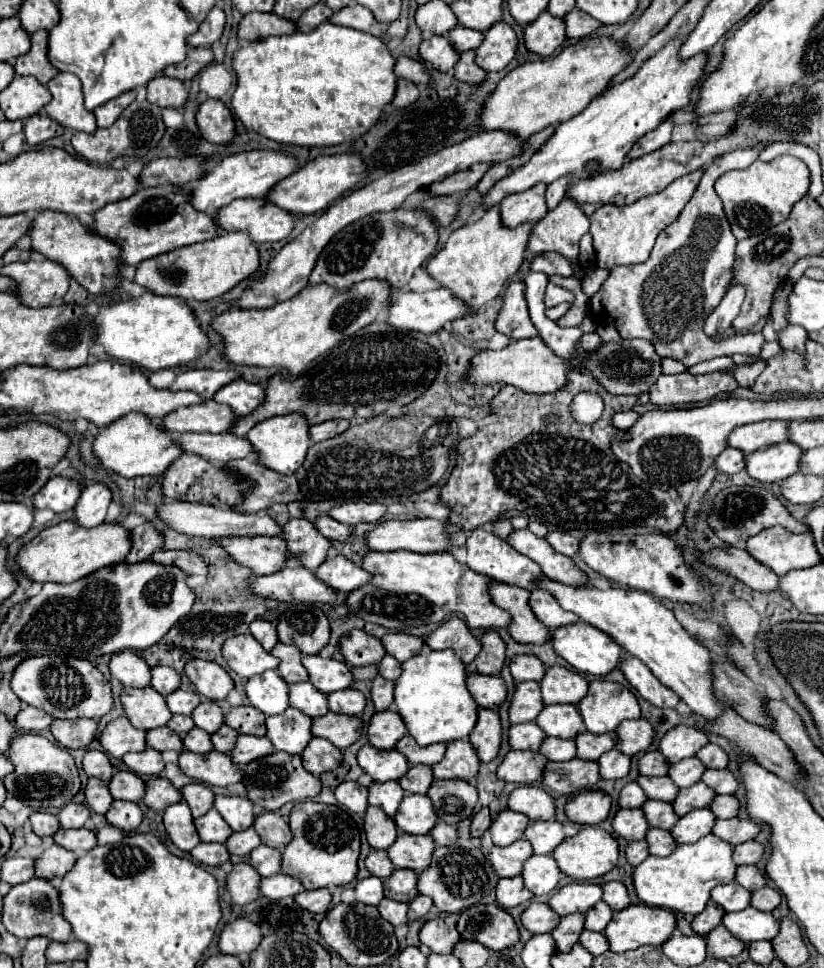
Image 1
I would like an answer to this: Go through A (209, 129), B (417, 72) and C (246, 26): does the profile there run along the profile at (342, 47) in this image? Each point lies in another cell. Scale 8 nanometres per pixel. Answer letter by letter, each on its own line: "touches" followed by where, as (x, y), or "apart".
A: touches (233, 114)
B: touches (394, 68)
C: touches (269, 36)

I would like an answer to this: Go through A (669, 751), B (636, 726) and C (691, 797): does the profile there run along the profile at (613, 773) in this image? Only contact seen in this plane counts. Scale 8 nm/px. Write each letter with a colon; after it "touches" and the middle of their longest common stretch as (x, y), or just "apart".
A: apart
B: touches (621, 752)
C: apart

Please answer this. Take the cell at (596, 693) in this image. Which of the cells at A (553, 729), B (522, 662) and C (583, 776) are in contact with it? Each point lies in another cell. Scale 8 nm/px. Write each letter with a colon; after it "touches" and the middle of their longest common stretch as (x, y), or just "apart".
A: touches (581, 717)
B: apart
C: apart

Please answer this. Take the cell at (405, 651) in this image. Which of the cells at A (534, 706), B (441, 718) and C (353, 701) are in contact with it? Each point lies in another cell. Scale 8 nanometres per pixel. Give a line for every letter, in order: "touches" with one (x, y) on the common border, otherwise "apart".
A: apart
B: touches (413, 656)
C: apart

